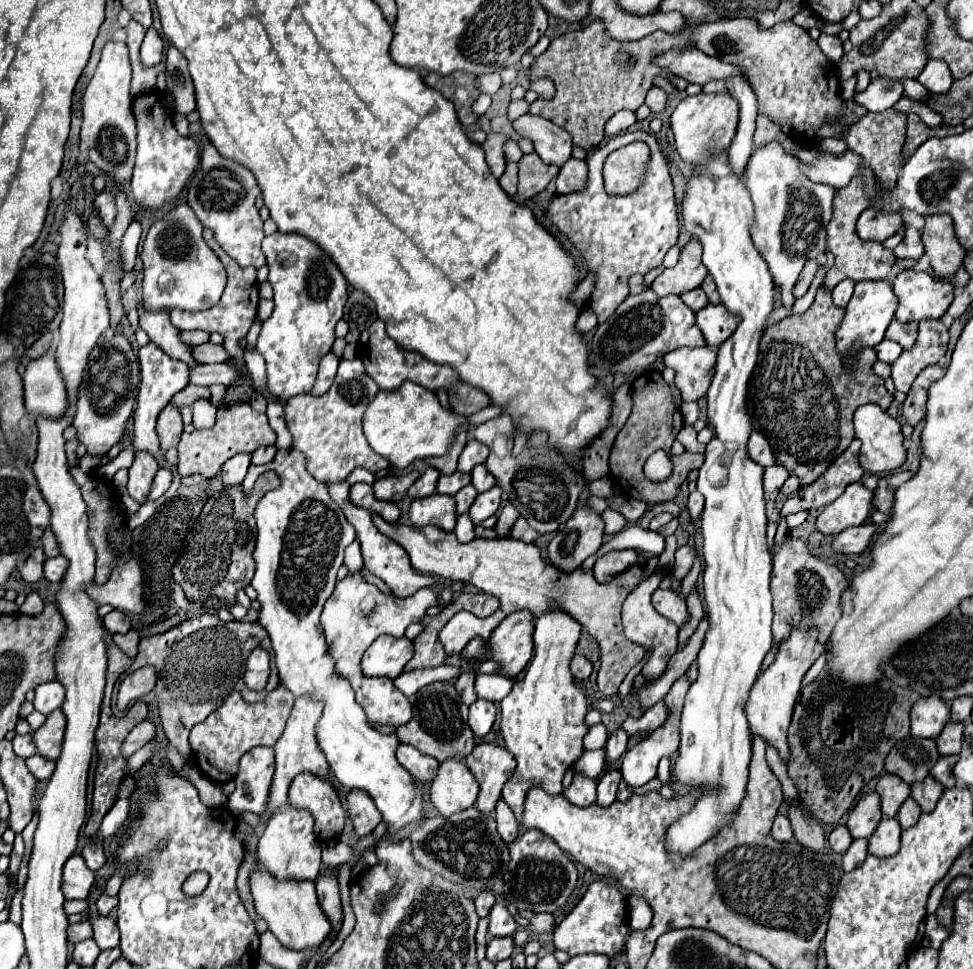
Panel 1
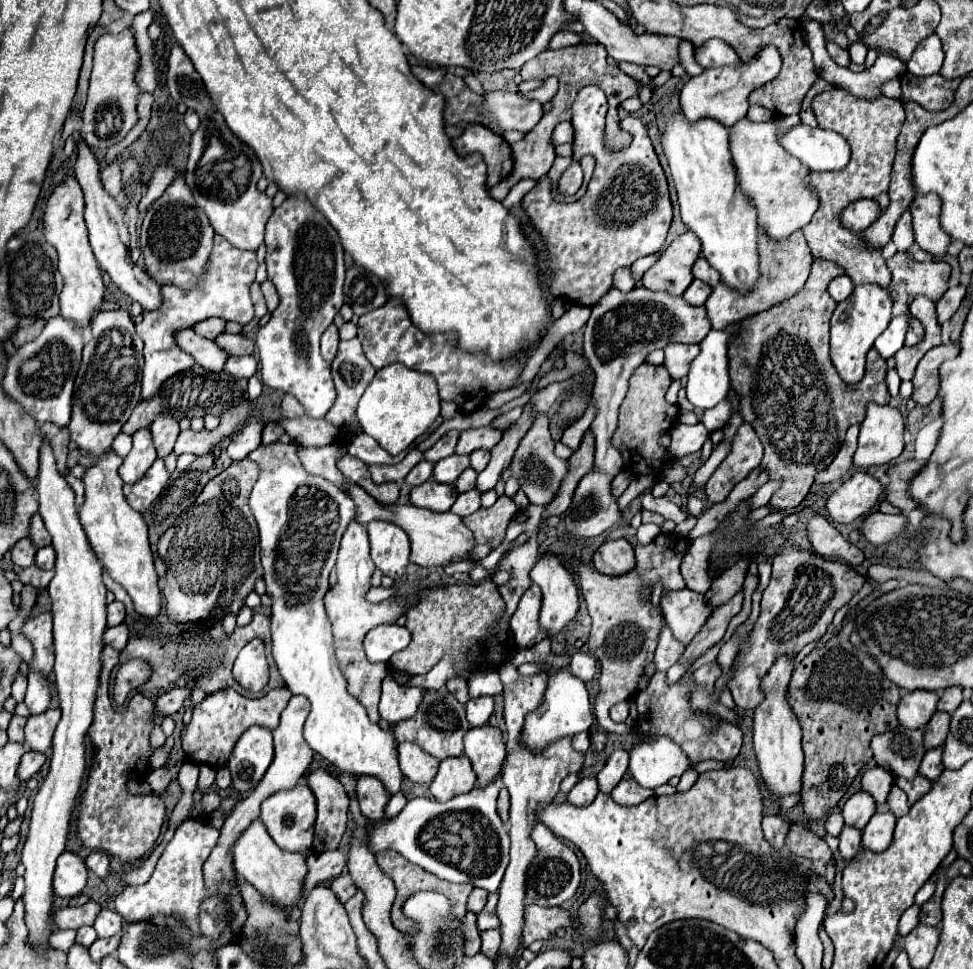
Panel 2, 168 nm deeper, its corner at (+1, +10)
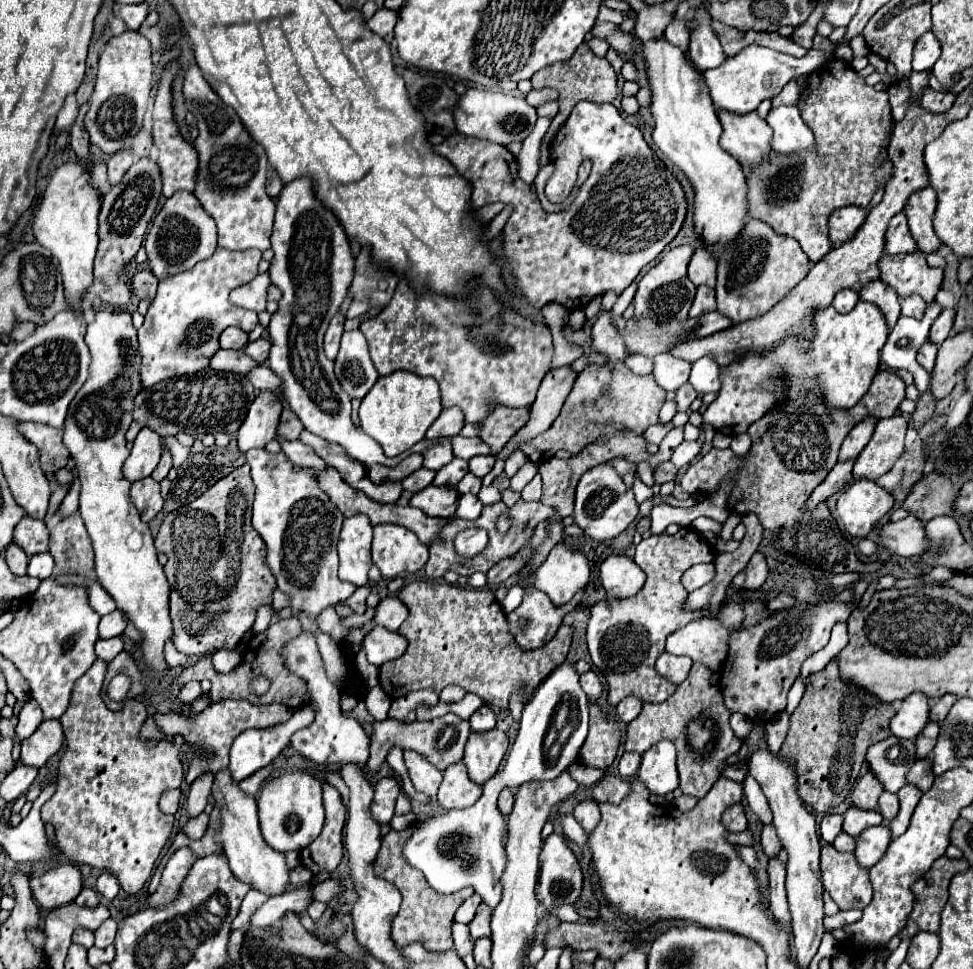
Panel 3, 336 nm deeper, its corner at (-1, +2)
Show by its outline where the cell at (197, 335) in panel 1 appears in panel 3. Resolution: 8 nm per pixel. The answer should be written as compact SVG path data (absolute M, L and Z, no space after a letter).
M231 327L231 329L225 329L225 333L221 333L223 349L245 349L247 343L249 343L249 335L243 329Z

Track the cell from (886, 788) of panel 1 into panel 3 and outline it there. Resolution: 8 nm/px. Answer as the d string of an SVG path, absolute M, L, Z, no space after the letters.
M865 773L851 793L851 801L859 809L877 809L879 793L883 793L881 783L873 773Z

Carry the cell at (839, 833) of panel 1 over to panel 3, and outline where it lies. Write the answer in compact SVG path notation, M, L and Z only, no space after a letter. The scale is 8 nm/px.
M829 813L821 819L819 823L819 833L821 833L821 839L825 843L831 843L837 833L841 833L841 825L843 825L843 817L841 815L835 815L835 813Z

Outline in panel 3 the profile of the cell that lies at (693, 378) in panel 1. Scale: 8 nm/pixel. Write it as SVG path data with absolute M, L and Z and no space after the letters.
M659 353L653 357L653 377L665 391L679 389L689 379L689 371L691 365L687 361L675 359L671 353Z

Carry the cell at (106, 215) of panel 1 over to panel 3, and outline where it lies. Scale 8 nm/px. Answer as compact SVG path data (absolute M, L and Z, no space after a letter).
M121 149L117 153L113 153L107 161L107 177L111 185L117 185L117 181L121 181L121 177L125 175L125 171L131 167L133 163L133 153L131 149Z

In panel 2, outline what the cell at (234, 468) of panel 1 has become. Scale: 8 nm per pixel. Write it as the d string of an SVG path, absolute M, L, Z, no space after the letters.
M251 417L251 421L247 421L247 425L243 425L243 429L239 433L235 433L235 437L231 437L227 455L233 461L245 459L251 451L255 451L261 445L261 431L263 431L261 419Z

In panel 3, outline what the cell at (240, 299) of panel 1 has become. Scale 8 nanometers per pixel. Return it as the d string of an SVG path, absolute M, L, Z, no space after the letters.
M217 247L217 251L209 259L199 261L193 269L169 275L159 281L157 295L145 315L145 323L137 331L141 355L139 373L143 387L151 387L159 381L205 369L211 357L221 349L217 347L217 341L227 327L253 331L253 327L259 323L257 313L233 305L229 301L229 293L235 287L249 283L257 275L259 261L259 249L229 251Z

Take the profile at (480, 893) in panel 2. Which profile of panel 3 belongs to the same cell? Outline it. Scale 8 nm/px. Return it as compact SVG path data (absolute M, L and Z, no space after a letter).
M477 893L475 895L471 895L467 901L463 901L463 905L457 909L457 913L455 913L455 921L457 923L469 923L473 917L475 917L475 911L477 911L477 905L481 903L481 897L477 897Z

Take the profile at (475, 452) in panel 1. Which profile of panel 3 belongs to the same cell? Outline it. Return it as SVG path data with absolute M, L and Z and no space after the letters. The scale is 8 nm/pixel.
M451 437L453 443L453 453L459 459L471 459L475 455L489 455L489 447L479 439L479 437Z

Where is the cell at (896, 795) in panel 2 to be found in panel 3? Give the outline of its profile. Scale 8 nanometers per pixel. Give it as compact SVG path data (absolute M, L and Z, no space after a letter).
M883 791L879 797L879 813L883 815L883 823L887 825L887 821L891 821L899 811L899 799L895 793L887 793Z

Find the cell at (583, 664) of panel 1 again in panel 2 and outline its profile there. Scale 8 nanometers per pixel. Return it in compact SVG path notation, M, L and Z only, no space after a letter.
M575 653L571 657L571 673L583 681L589 681L595 675L595 657L589 653Z

